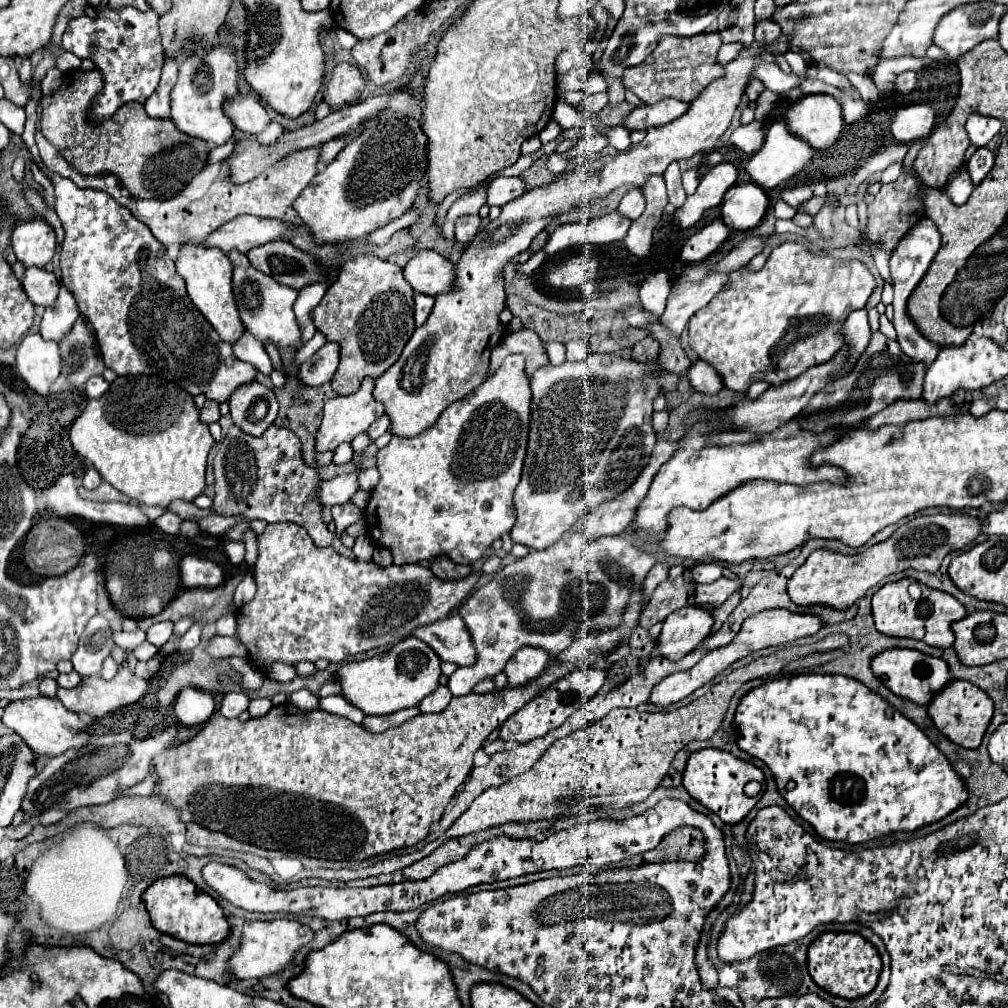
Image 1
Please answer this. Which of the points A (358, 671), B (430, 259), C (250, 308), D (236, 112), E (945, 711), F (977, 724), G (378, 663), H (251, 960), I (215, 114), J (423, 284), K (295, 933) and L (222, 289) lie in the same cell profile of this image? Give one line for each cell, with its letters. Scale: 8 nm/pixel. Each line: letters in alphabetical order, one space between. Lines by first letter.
A G
B J
C
D
E F
H K
I
L

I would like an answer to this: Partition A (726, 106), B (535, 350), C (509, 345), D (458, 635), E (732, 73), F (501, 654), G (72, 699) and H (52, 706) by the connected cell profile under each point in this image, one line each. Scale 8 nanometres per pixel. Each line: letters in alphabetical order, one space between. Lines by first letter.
A E
B C
D
F
G
H

